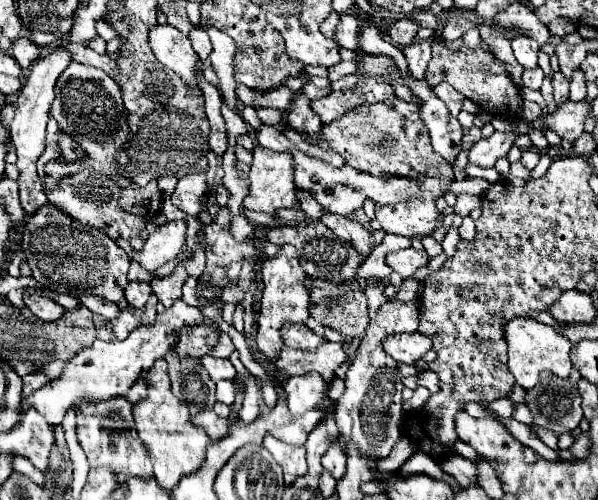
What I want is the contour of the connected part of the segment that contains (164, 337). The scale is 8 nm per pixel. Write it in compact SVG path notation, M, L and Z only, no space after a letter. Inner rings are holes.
M179 298L171 308L165 308L161 314L157 314L157 320L153 324L145 324L139 326L137 330L131 330L131 334L125 340L117 338L113 342L95 340L93 346L87 346L85 350L81 350L81 354L67 360L63 374L57 380L51 380L45 388L35 390L21 402L21 412L33 406L47 418L51 426L55 426L63 422L67 408L81 398L99 402L105 398L123 396L129 390L129 386L137 380L141 370L149 370L157 358L163 358L167 350L175 346L185 326L191 328L197 324L203 324L201 306L189 306L183 298Z

